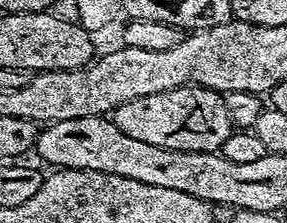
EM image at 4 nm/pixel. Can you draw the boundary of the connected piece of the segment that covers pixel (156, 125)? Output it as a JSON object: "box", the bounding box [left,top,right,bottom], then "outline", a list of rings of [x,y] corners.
{"box":[111,86,235,152],"outline":[[[190,86],[176,88],[159,94],[147,94],[147,98],[139,98],[130,104],[122,104],[111,119],[111,127],[118,136],[128,140],[130,144],[147,142],[147,146],[159,146],[167,150],[179,150],[180,152],[217,152],[223,142],[232,136],[235,129],[233,123],[226,116],[225,102],[222,93],[210,88]]]}

